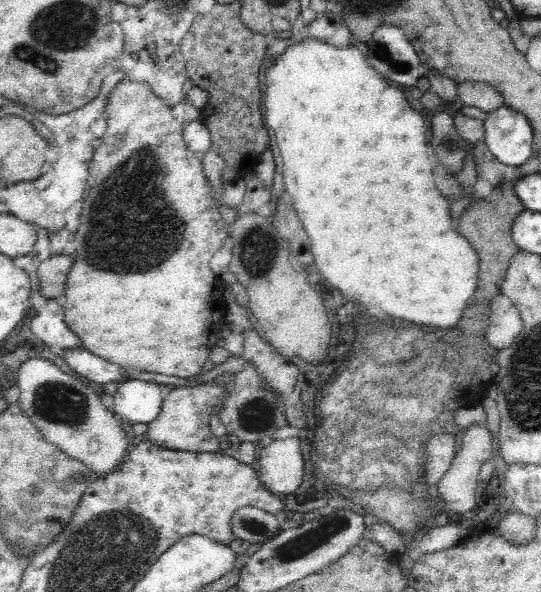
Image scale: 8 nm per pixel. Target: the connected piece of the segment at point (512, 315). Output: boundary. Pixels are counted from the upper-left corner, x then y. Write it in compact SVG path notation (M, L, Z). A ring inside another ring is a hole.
M502 292L490 301L490 312L487 341L496 350L508 348L522 326L520 313L516 305Z

